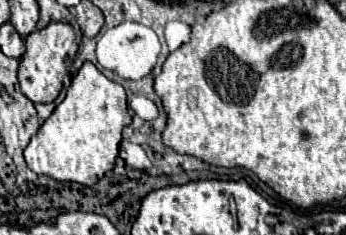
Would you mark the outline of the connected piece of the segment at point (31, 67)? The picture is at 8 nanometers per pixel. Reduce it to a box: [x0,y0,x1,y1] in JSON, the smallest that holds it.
[19,22,79,102]

